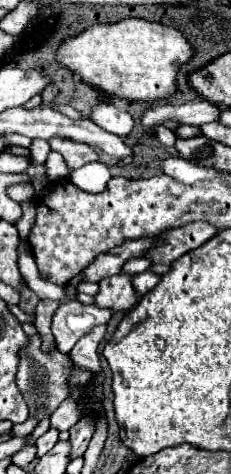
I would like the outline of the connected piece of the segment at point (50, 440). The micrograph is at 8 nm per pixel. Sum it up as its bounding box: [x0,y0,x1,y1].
[34,429,58,457]

